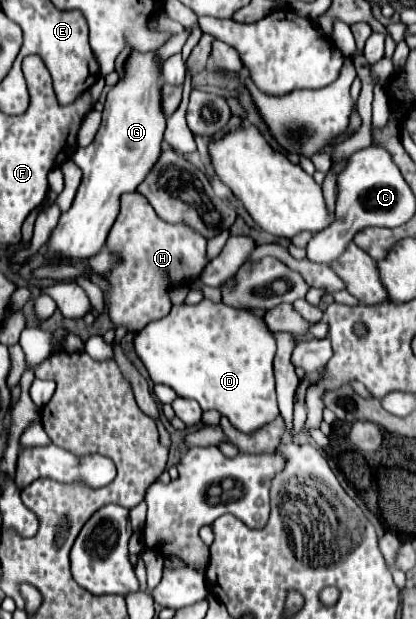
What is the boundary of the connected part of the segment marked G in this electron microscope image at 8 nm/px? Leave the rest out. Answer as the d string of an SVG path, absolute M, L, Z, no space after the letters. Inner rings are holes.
M131 51L117 85L107 93L103 123L95 141L91 147L77 149L73 155L75 165L83 171L83 179L71 209L61 215L47 241L45 261L49 265L81 263L95 257L103 249L109 229L119 213L119 195L135 191L155 165L165 133L159 81L161 67L155 63L155 51Z

